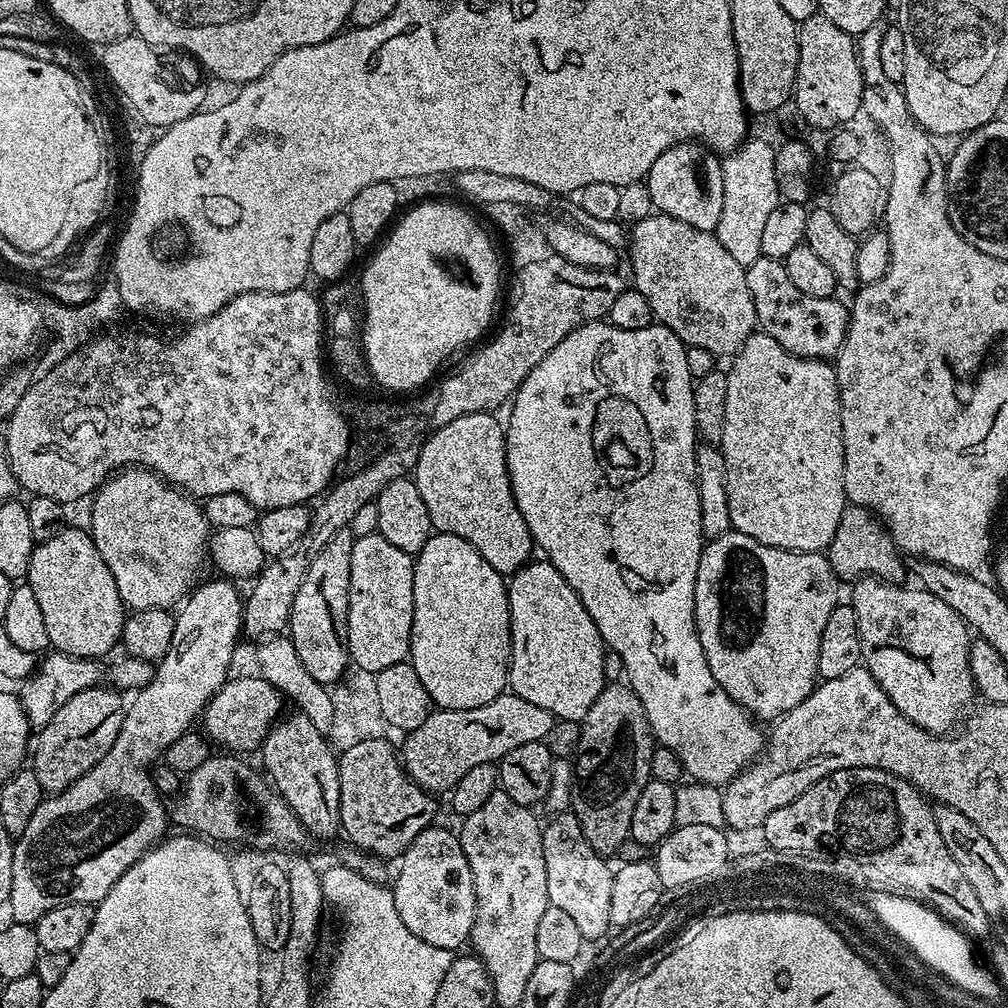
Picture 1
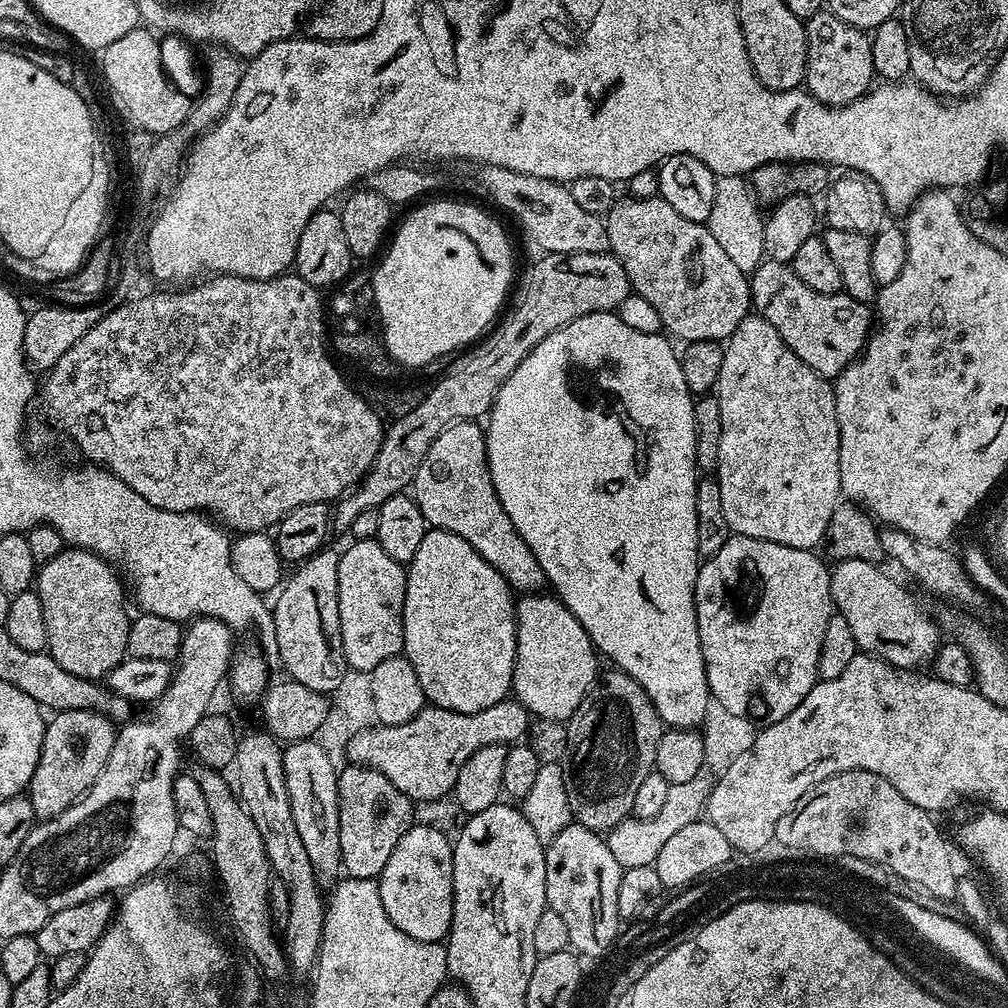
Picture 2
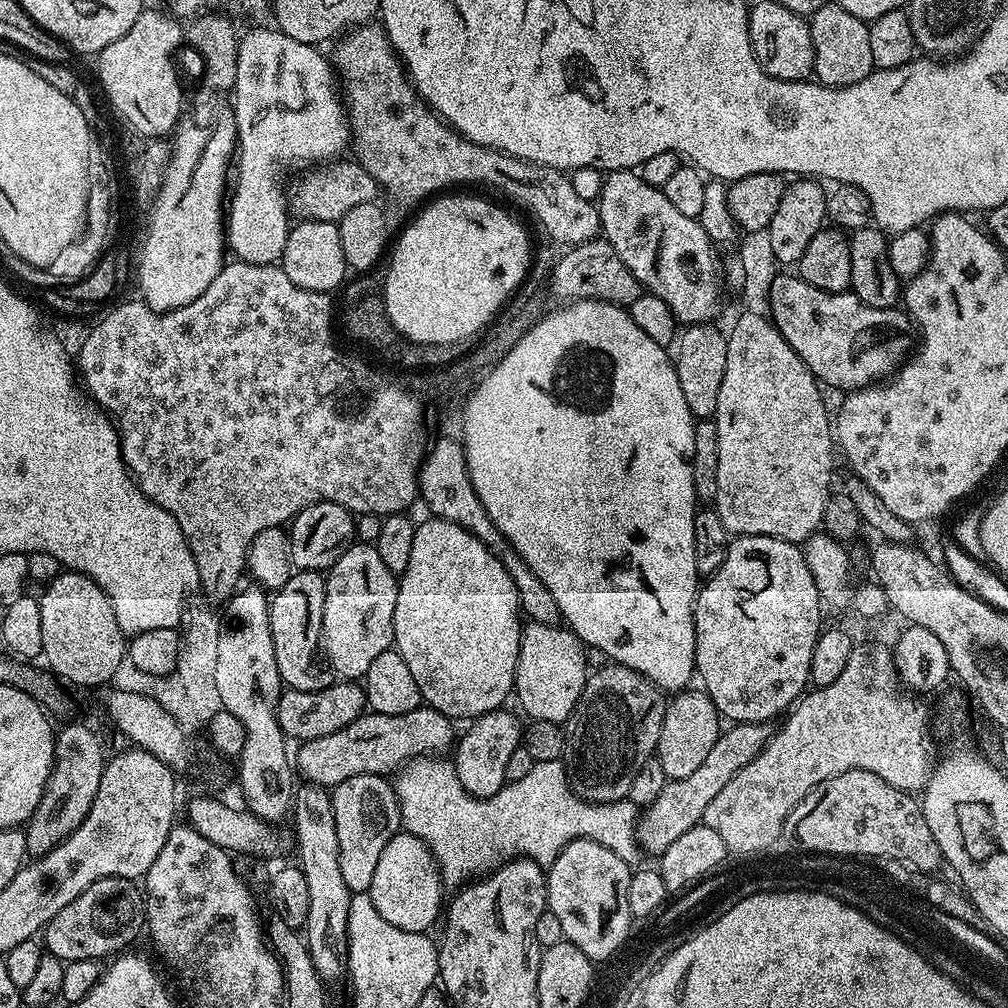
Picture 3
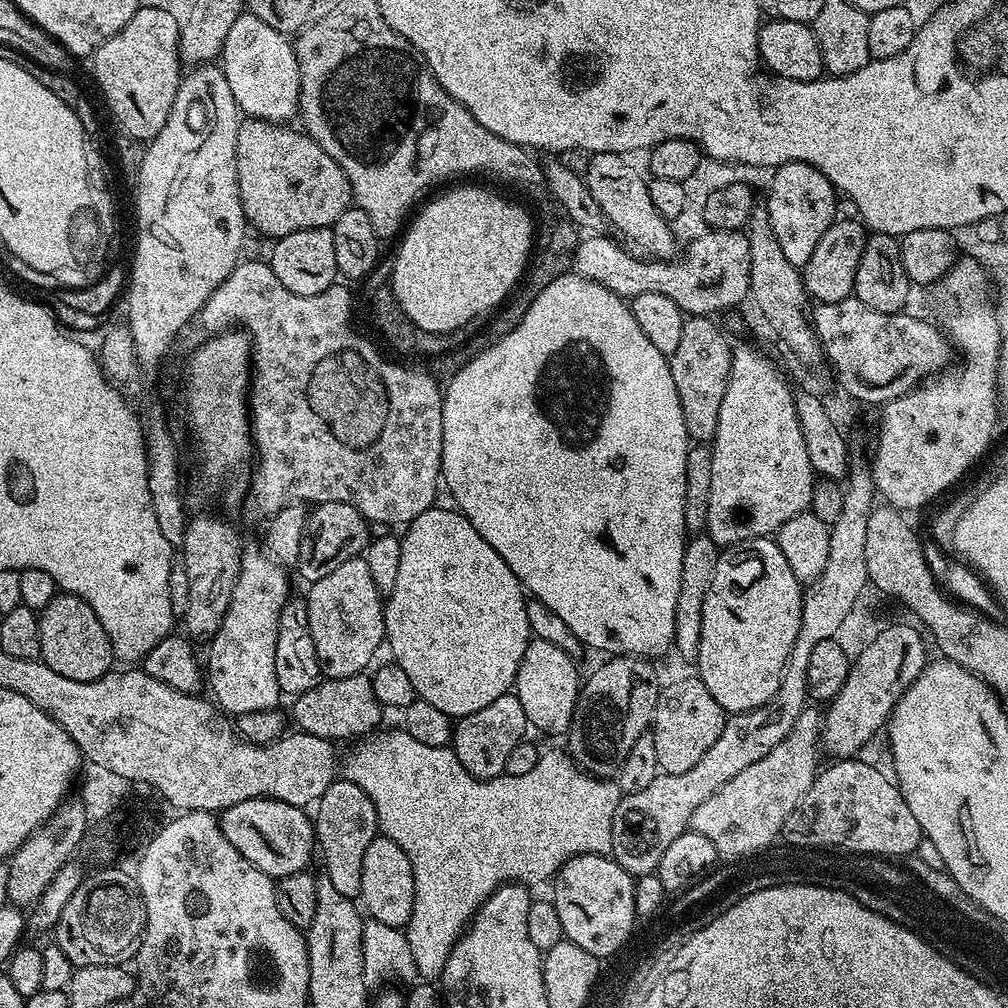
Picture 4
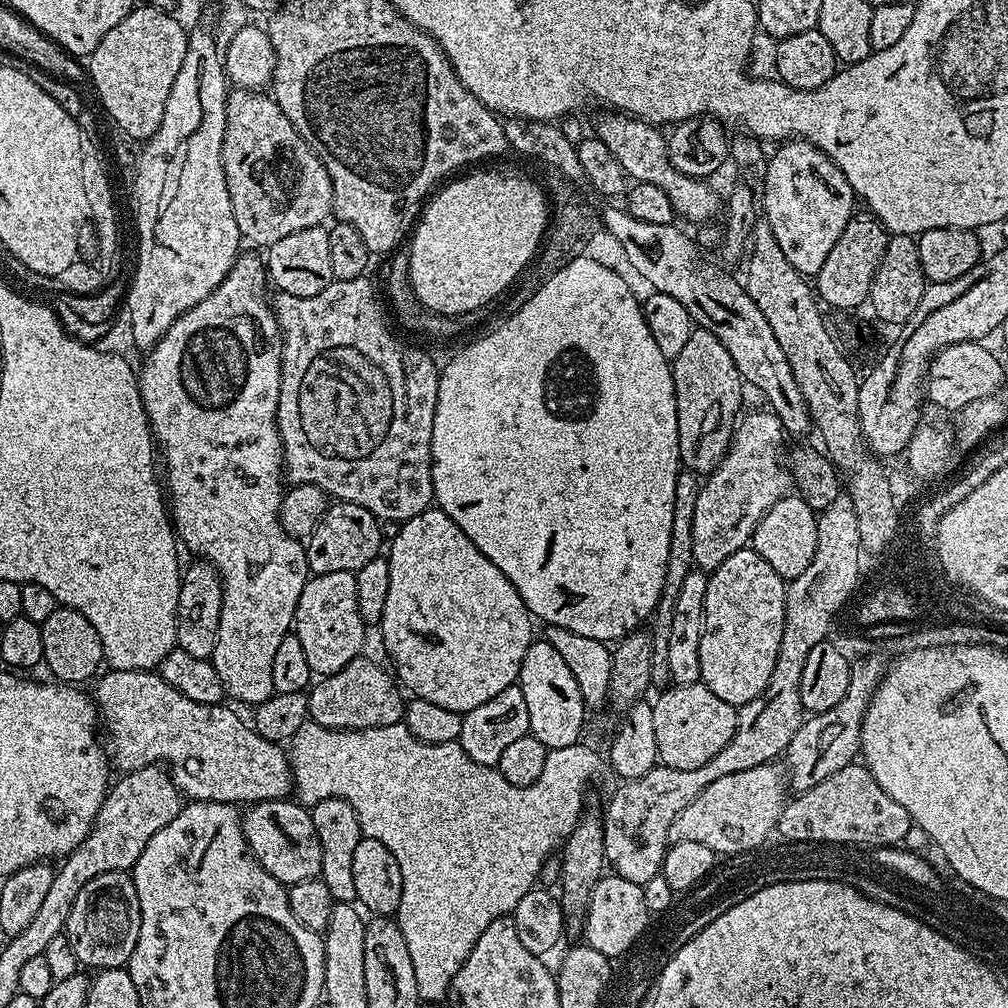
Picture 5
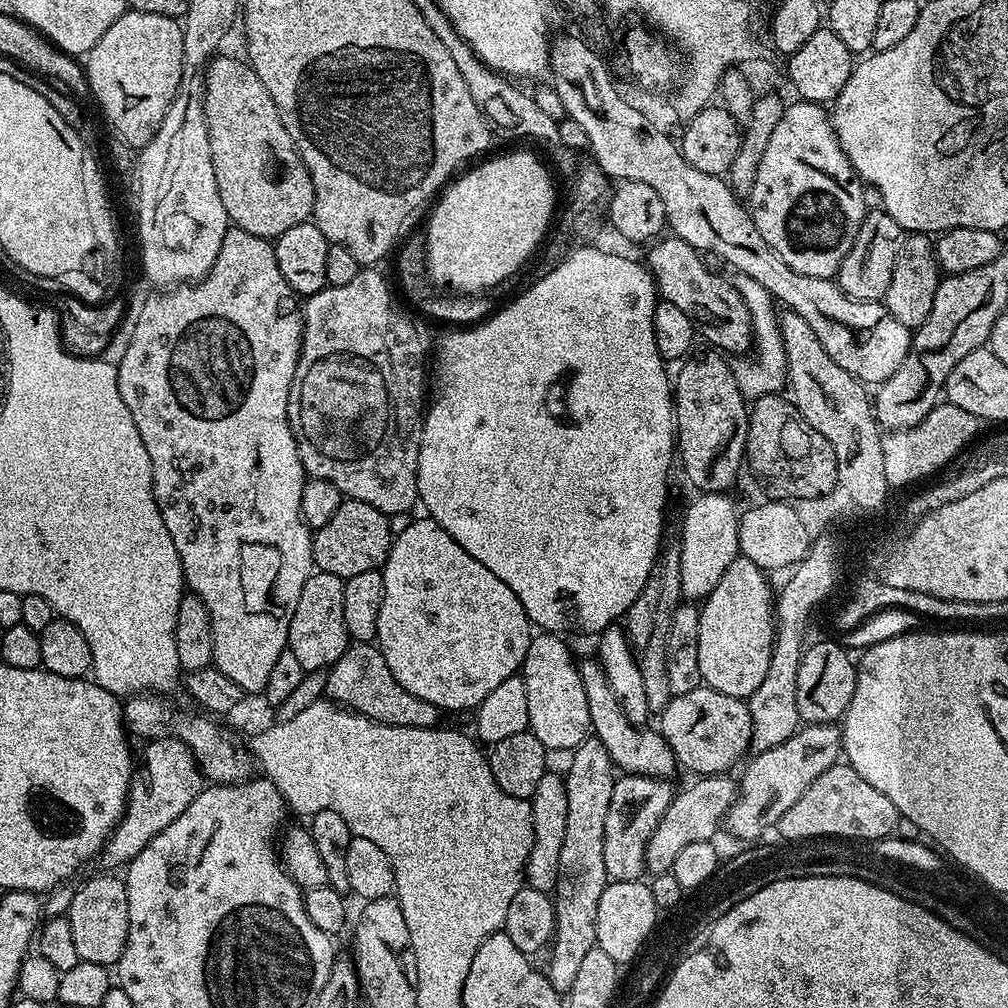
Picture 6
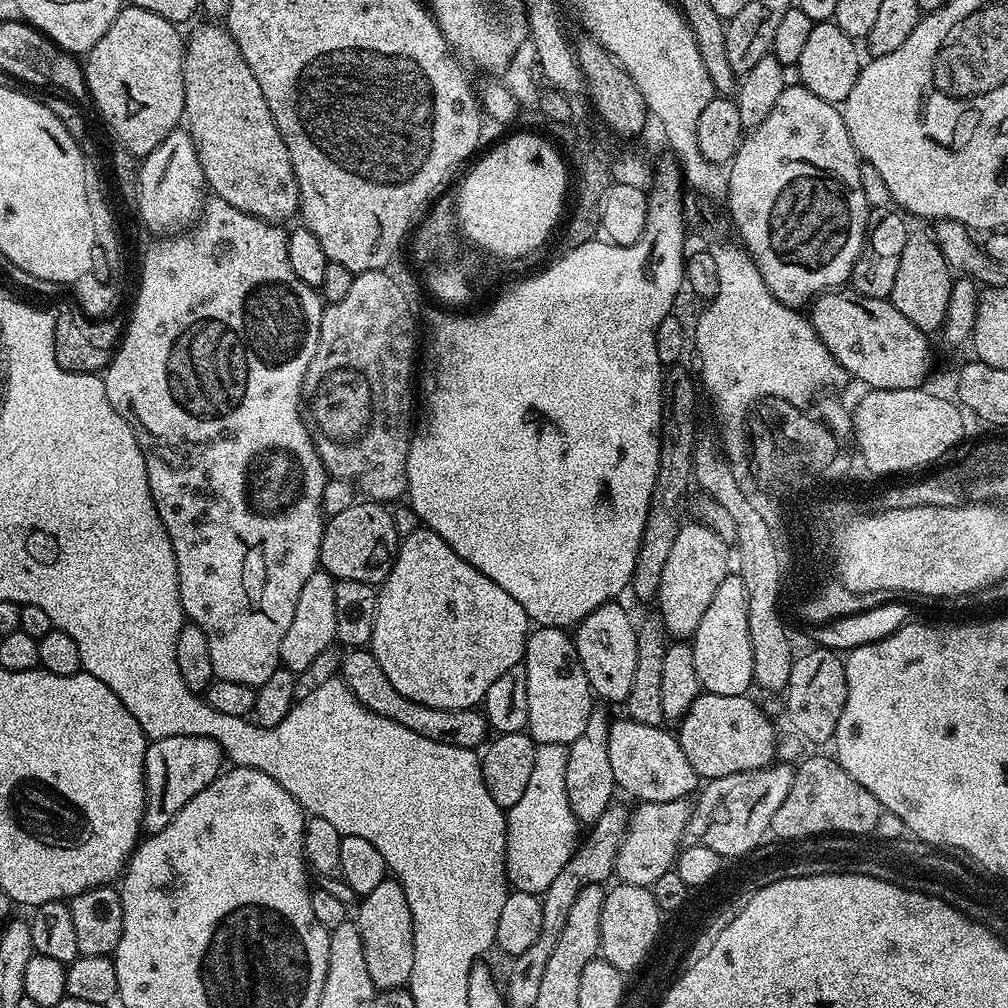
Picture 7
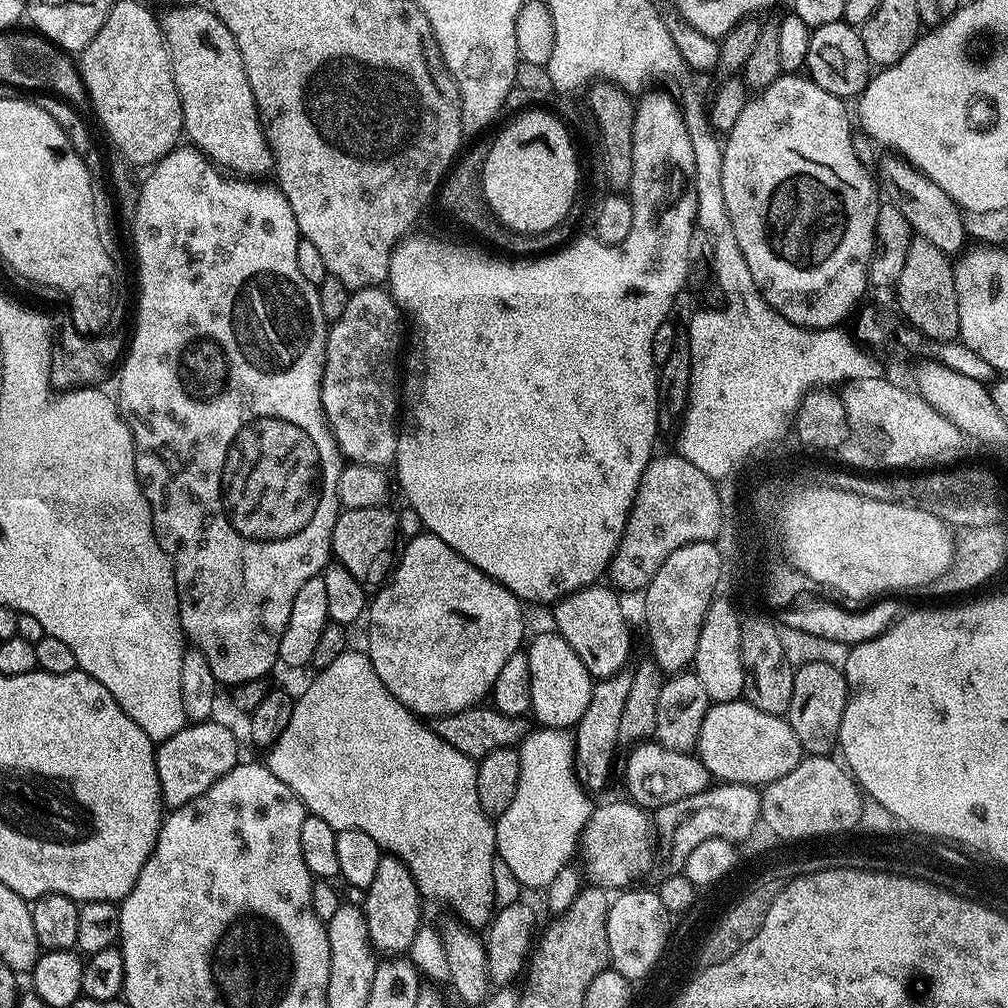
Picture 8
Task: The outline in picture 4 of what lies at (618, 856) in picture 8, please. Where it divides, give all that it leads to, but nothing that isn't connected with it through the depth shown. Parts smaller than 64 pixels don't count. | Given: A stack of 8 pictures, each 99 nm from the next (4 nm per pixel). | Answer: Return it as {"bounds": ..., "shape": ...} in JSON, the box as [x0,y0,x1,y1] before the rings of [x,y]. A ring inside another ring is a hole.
{"bounds":[691,706,822,857],"shape":[[[808,706],[794,730],[790,730],[766,758],[730,778],[722,790],[710,794],[710,798],[694,810],[691,831],[710,838],[721,857],[752,856],[773,847],[777,843],[776,835],[785,831],[792,811],[800,805],[800,799],[816,780],[822,764],[820,752],[822,756],[822,716]]]}

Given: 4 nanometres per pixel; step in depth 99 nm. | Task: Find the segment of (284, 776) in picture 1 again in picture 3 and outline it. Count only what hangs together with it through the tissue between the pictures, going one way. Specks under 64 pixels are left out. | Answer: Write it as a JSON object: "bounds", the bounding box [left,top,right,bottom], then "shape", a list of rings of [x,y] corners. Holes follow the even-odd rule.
{"bounds":[294,783,354,982],"shape":[[[301,783],[294,792],[294,817],[296,816],[296,852],[300,855],[298,867],[306,874],[306,887],[310,910],[306,925],[306,943],[314,970],[326,982],[345,975],[348,959],[348,919],[350,902],[354,893],[342,879],[338,867],[338,834],[334,831],[334,812],[329,789],[319,784]]]}

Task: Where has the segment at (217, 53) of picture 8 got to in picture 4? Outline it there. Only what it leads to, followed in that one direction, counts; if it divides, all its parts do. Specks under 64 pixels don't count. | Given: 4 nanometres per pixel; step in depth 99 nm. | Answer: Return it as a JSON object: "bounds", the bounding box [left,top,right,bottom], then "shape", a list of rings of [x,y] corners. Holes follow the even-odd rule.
{"bounds":[236,119,353,238],"shape":[[[245,119],[238,130],[236,143],[236,169],[238,194],[242,202],[244,219],[264,236],[279,238],[307,228],[326,228],[332,225],[353,203],[352,187],[338,162],[318,146],[303,131],[288,128],[287,123],[270,120]]]}

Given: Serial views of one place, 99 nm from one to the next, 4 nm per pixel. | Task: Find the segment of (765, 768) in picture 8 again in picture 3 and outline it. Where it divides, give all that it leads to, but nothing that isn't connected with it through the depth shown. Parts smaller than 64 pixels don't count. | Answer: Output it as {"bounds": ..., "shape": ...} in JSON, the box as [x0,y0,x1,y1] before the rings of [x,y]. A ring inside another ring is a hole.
{"bounds":[655,690,722,780],"shape":[[[681,690],[664,705],[662,734],[658,734],[655,759],[662,766],[669,780],[690,778],[694,770],[706,759],[706,754],[714,750],[722,731],[722,717],[714,702],[703,690]],[[721,724],[721,725],[720,725]]]}

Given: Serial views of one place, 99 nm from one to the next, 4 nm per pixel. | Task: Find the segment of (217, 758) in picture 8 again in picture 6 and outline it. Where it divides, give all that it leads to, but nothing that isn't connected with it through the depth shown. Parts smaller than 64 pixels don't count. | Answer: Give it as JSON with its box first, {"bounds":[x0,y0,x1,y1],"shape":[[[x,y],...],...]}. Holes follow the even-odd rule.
{"bounds":[98,736,206,870],"shape":[[[161,736],[149,739],[145,744],[148,745],[144,748],[144,757],[141,760],[139,757],[132,774],[132,785],[128,787],[126,814],[117,822],[110,839],[100,849],[98,863],[104,867],[101,869],[120,870],[127,866],[153,838],[162,834],[162,830],[166,830],[166,826],[170,826],[170,822],[174,822],[174,818],[178,818],[178,814],[182,814],[182,810],[186,810],[186,806],[190,806],[190,802],[194,802],[194,798],[198,798],[200,791],[206,787],[206,777],[196,763],[196,755],[181,740],[174,736]]]}

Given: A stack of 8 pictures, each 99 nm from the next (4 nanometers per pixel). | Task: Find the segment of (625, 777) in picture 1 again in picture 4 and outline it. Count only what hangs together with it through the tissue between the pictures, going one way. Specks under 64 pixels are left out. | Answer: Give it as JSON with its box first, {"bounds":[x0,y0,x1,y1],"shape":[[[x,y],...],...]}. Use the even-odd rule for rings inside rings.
{"bounds":[566,656,662,778],"shape":[[[612,656],[583,681],[576,713],[568,728],[566,751],[589,776],[612,778],[626,762],[634,742],[651,729],[662,680],[656,677],[651,659],[643,656]]]}

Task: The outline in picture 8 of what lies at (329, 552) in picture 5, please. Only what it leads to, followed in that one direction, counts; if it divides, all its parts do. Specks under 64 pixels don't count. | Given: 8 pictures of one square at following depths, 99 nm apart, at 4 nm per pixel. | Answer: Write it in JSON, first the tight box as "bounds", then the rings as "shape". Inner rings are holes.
{"bounds":[332,507,401,590],"shape":[[[391,507],[370,510],[343,509],[334,522],[332,535],[332,555],[335,563],[342,565],[365,589],[376,590],[387,581],[397,559],[398,544],[401,539],[396,512]]]}

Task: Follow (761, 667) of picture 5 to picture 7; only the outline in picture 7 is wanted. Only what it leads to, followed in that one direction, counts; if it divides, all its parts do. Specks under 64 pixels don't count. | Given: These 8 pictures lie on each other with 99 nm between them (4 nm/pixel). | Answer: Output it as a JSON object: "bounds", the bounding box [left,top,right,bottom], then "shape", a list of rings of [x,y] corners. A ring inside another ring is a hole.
{"bounds":[690,574,754,696],"shape":[[[730,574],[718,586],[702,622],[690,643],[694,650],[694,670],[698,670],[698,682],[705,692],[742,696],[754,684],[754,650],[748,621],[748,595],[744,580],[739,574]]]}

